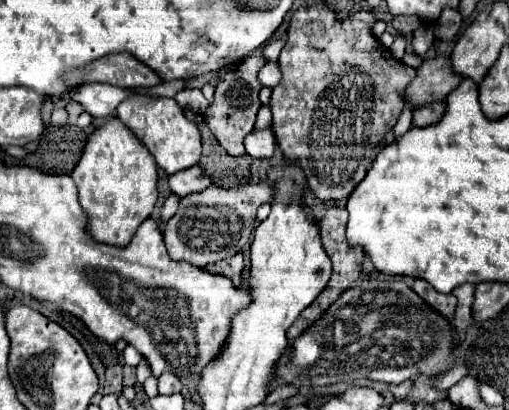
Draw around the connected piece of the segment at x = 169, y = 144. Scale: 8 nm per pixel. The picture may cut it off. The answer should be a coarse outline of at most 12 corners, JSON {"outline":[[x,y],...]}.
{"outline":[[130,91],[116,115],[178,173],[200,159],[200,131],[168,97]]}

